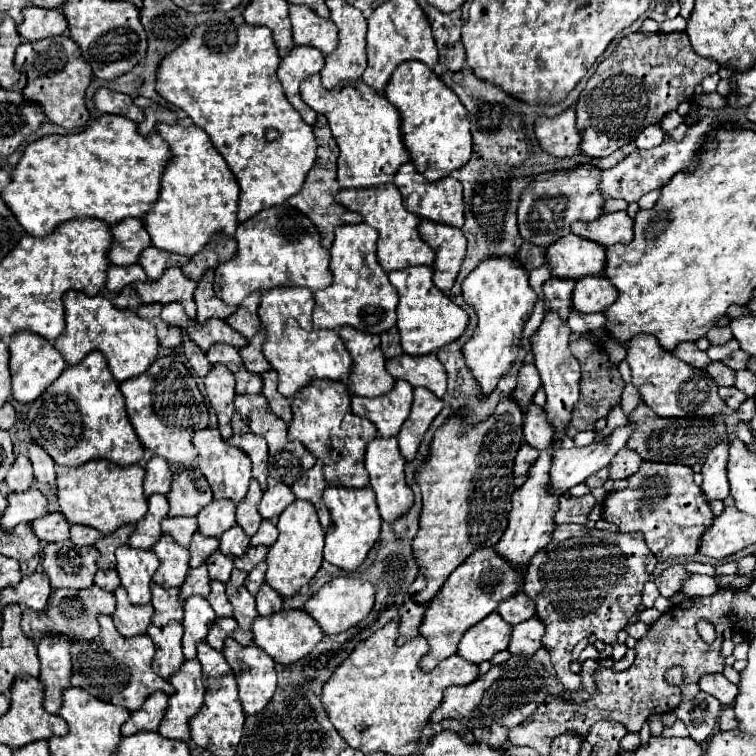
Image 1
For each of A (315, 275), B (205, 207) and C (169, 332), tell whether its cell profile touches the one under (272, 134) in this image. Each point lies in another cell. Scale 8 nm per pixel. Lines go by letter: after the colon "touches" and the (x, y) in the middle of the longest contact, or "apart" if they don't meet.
A: touches (260, 211)
B: touches (226, 163)
C: apart

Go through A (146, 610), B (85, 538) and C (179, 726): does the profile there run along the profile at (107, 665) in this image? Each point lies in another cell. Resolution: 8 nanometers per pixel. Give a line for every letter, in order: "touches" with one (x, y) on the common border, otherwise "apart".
A: touches (122, 634)
B: apart
C: touches (173, 687)

